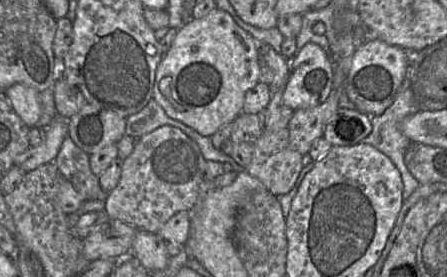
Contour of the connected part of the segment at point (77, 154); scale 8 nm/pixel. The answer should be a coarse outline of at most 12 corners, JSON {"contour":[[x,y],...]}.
{"contour":[[68,135],[53,160],[83,201],[104,198],[90,156]]}

